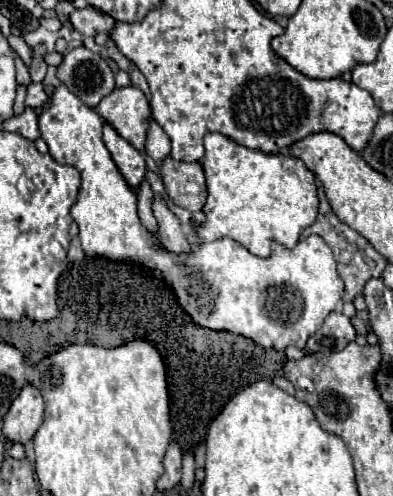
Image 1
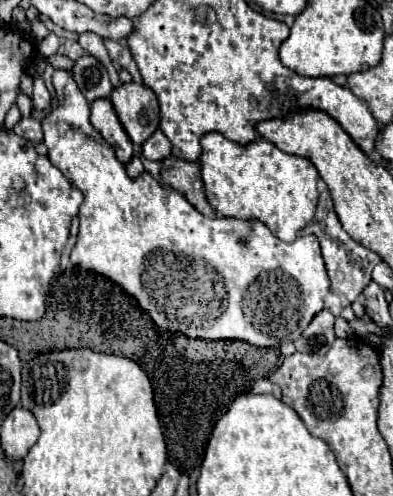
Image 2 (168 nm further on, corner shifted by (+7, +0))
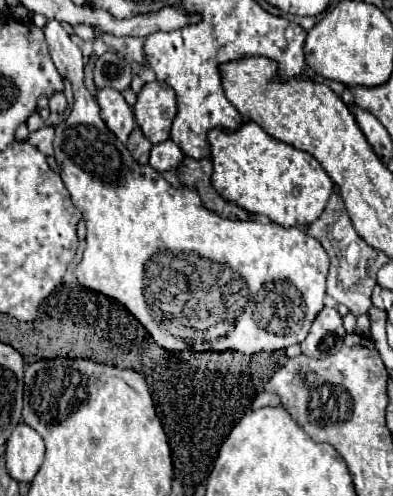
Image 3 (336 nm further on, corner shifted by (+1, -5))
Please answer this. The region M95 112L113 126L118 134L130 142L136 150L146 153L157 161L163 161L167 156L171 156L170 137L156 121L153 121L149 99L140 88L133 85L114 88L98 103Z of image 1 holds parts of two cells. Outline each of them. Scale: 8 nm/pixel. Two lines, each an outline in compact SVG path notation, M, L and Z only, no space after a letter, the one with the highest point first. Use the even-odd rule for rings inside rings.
M133 85L114 88L98 103L95 112L136 150L144 152L153 116L149 99L140 88Z
M150 121L144 153L157 161L163 161L167 156L171 156L170 137L156 121Z

